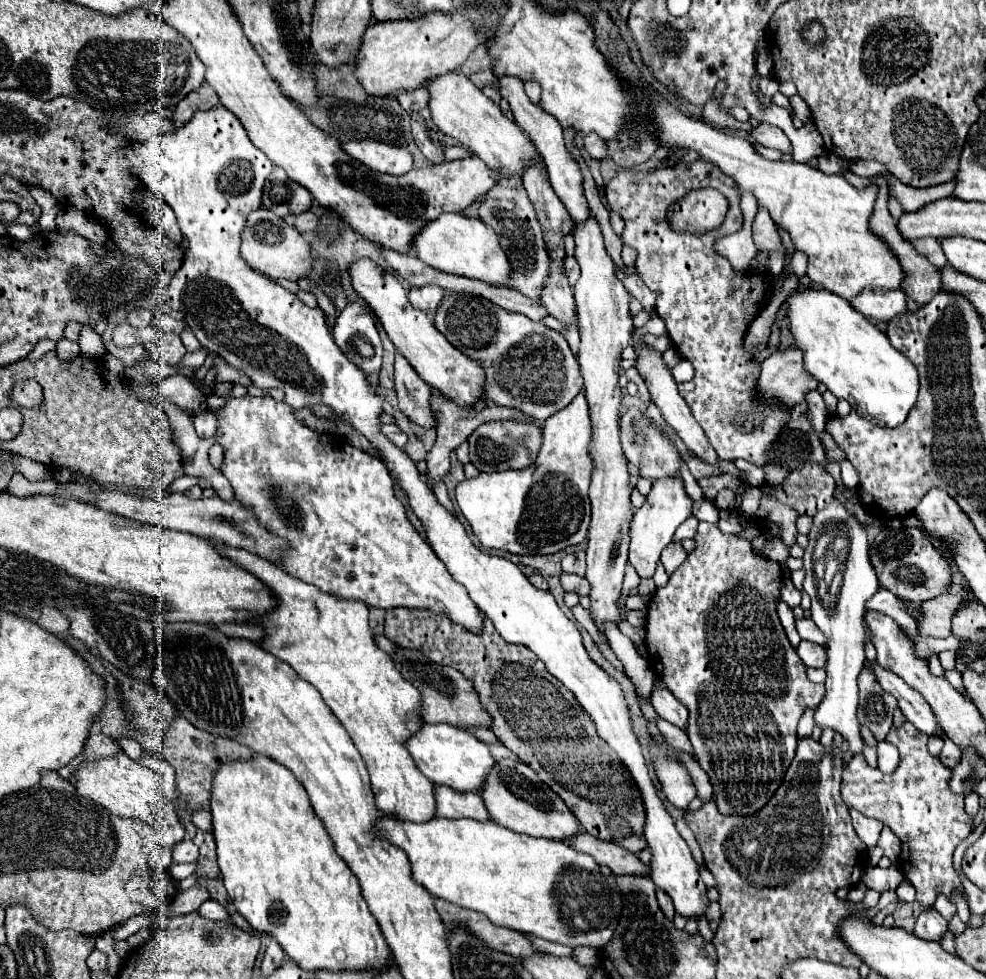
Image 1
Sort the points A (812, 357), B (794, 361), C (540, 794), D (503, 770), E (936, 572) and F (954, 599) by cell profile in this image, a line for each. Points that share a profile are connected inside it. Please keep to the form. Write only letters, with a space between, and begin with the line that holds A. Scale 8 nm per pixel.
A
B
C D
E
F

